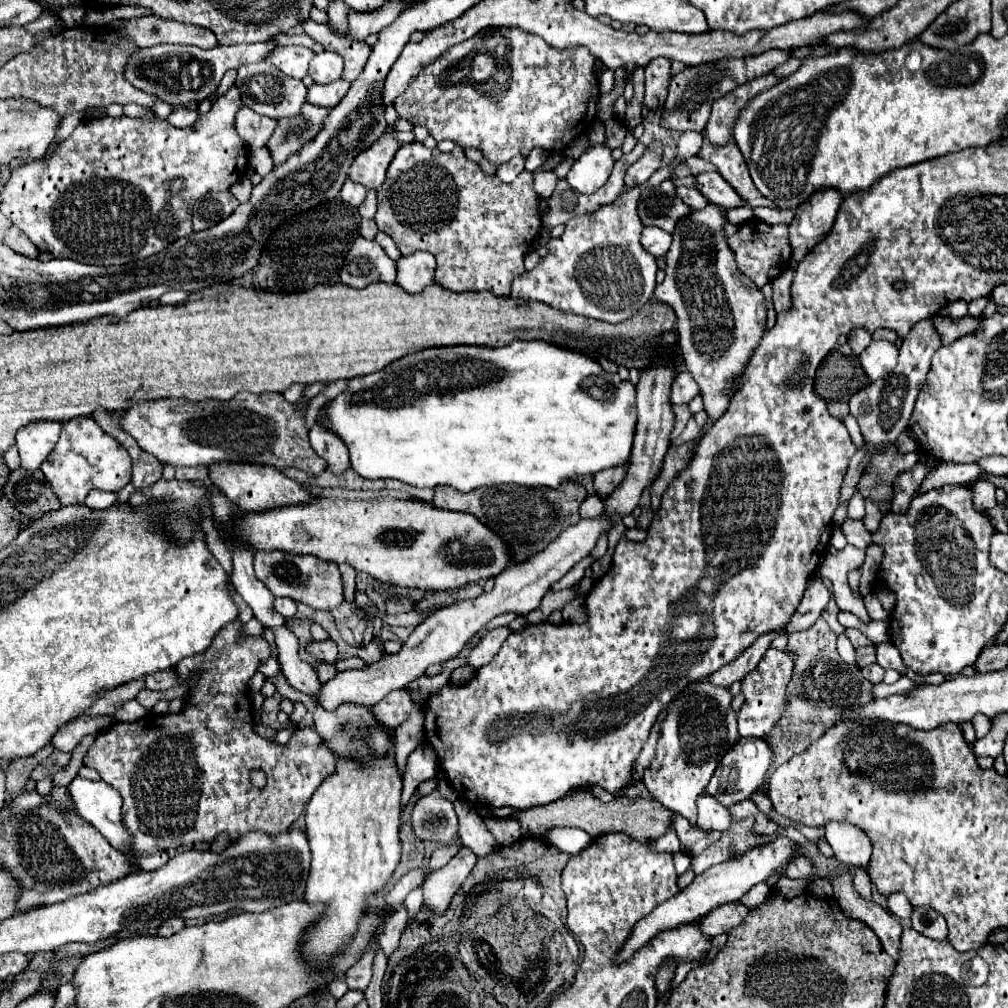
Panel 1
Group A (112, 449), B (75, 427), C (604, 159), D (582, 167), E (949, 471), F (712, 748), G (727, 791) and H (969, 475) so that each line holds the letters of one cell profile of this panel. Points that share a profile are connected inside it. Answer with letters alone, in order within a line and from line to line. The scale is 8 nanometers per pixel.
A B
C D
E H
F
G

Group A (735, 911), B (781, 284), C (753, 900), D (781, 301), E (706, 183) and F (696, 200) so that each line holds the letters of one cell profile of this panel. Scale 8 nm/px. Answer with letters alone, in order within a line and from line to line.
A
B D
C
E
F

